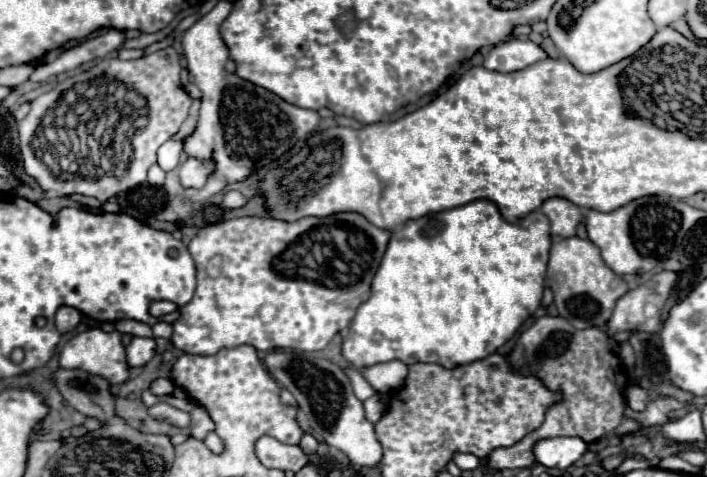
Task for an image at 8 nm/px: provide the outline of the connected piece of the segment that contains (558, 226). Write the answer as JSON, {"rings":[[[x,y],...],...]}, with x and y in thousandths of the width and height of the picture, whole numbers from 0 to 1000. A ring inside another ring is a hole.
{"rings":[[[777,415],[768,423],[765,444],[779,461],[779,491],[791,499],[813,495],[816,470],[822,465],[825,449],[822,436],[799,415]]]}

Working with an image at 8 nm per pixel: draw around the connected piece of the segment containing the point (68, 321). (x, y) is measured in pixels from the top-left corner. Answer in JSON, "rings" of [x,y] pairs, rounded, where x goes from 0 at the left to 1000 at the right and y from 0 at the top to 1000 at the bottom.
{"rings":[[[86,642],[78,658],[78,683],[83,696],[98,696],[103,692],[115,671],[115,654],[100,642]]]}

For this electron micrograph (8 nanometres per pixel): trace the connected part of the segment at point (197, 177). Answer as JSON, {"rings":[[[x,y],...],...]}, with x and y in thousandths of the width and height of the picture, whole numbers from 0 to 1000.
{"rings":[[[264,335],[259,348],[256,348],[256,386],[262,394],[287,394],[296,365],[301,361],[301,340],[296,335]]]}

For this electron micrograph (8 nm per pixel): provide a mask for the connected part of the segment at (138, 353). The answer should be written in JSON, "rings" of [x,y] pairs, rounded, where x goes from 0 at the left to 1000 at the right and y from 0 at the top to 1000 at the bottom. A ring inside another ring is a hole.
{"rings":[[[188,709],[180,730],[180,763],[185,771],[205,767],[219,746],[219,713],[216,709]]]}

